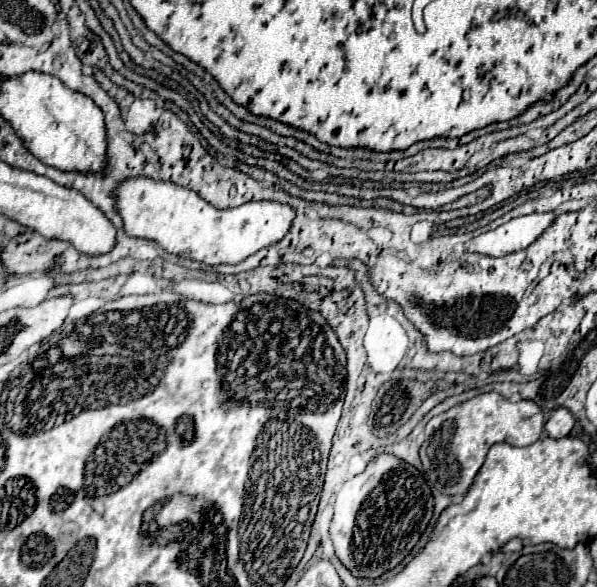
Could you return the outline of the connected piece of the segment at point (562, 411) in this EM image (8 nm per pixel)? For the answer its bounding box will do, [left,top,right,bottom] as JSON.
[545,408,575,438]

